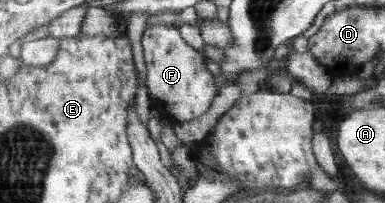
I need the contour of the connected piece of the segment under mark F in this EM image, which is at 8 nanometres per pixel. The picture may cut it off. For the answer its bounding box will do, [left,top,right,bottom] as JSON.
[141,25,221,122]

